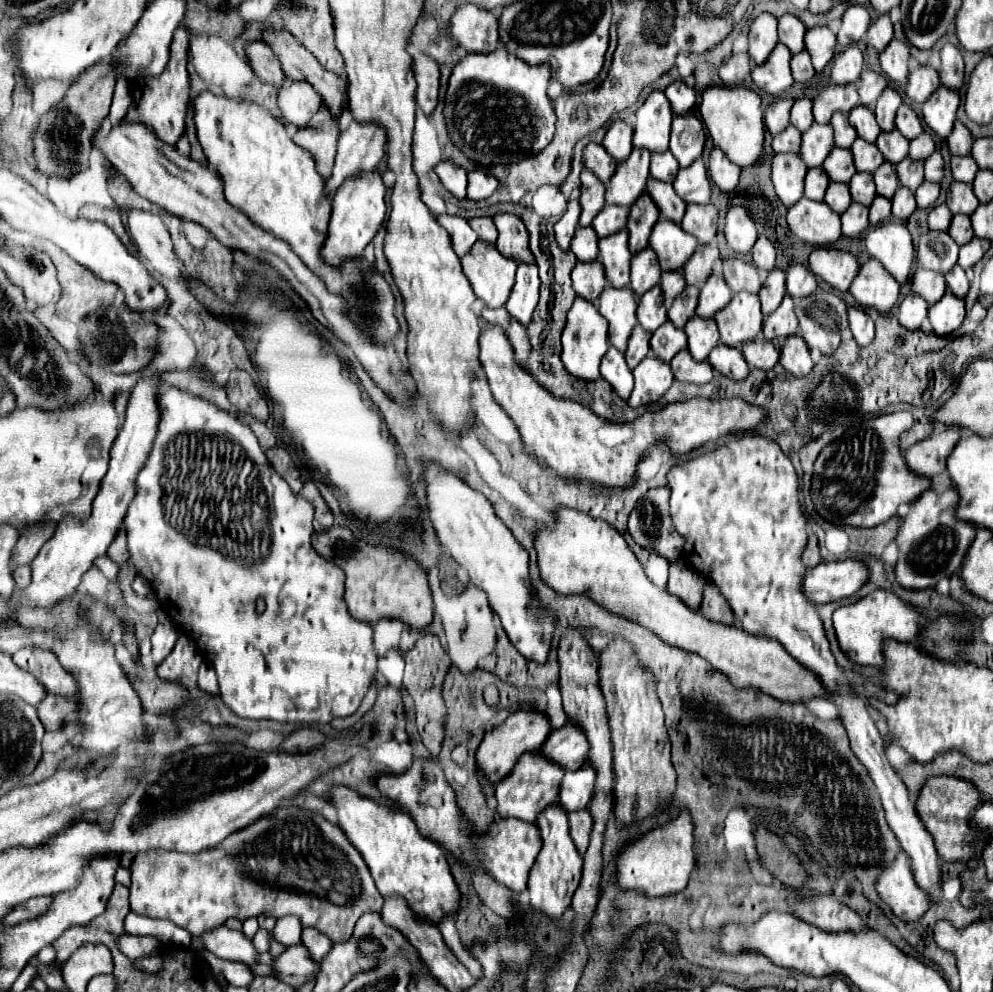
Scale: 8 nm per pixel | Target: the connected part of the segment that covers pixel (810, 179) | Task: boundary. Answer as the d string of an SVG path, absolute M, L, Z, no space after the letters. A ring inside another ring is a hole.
M817 166L817 168L809 168L807 172L807 182L805 182L805 196L811 198L811 200L817 200L821 202L825 198L825 192L827 192L827 184L829 184L829 176L827 172Z

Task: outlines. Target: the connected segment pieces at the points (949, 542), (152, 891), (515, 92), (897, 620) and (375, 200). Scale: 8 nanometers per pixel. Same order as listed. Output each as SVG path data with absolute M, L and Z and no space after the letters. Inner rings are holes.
M953 486L943 492L935 492L933 488L929 488L911 504L911 510L901 522L899 536L897 536L897 544L901 552L895 566L895 574L897 574L897 582L903 588L911 588L911 590L931 588L943 576L951 576L959 572L963 556L971 546L971 540L975 540L977 526L971 522L963 522L955 516L957 504L959 504L959 494L957 490L953 490Z
M279 806L279 810L275 810L275 814L271 818L263 818L259 822L255 822L255 826L247 826L239 832L235 832L231 838L235 838L235 844L227 846L227 844L219 844L215 850L217 850L217 856L215 856L215 850L205 850L203 854L163 854L163 858L135 858L133 860L133 874L131 874L131 896L129 896L129 902L131 902L131 910L137 912L137 914L145 914L145 916L151 916L151 918L165 918L165 920L171 920L175 922L177 926L189 930L191 934L199 936L207 930L211 930L213 926L221 926L227 918L237 918L237 920L247 920L251 916L259 916L261 912L273 916L273 918L283 918L283 916L297 916L301 920L301 924L305 928L317 928L319 932L327 934L329 938L333 938L333 942L343 942L347 938L351 938L353 934L353 928L355 928L355 922L359 920L361 914L365 912L379 912L383 908L383 896L379 894L373 878L371 878L371 872L367 868L367 864L363 862L361 854L357 852L357 848L347 840L347 836L343 834L343 830L335 824L331 824L329 820L325 820L321 814L317 812L311 812L311 810L305 810L305 808L299 808L299 806ZM335 890L339 894L345 894L347 896L347 902L343 906L339 904L333 904L329 900L329 892Z
M505 46L493 50L493 52L469 52L455 68L453 68L453 74L449 78L449 88L447 88L447 96L445 96L445 118L447 118L447 126L449 126L449 136L451 140L455 142L455 146L459 146L471 160L479 162L479 164L485 164L485 166L495 166L495 164L513 164L513 162L521 162L523 158L529 158L529 156L535 156L539 154L539 150L543 150L551 138L555 136L555 122L557 122L557 116L555 116L555 108L553 108L553 100L547 96L547 86L551 82L551 66L547 64L535 64L531 66L529 62L509 54L505 50Z
M875 590L865 598L857 600L855 604L841 606L833 614L833 626L837 632L837 640L841 650L855 662L855 664L869 664L869 666L883 666L883 640L899 640L899 642L917 642L921 632L921 612L917 606L901 600L897 594L887 590Z
M377 170L359 172L351 178L347 178L331 196L333 212L329 220L329 236L323 244L323 258L329 264L339 264L341 258L347 256L361 256L363 248L373 240L379 226L385 218L385 194L387 186L383 182L383 176Z

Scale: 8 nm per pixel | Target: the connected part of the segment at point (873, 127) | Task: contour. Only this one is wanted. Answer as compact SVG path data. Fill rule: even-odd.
M855 106L851 112L849 112L849 122L855 126L859 138L867 140L867 142L875 142L877 136L881 134L881 128L879 124L875 124L875 112L869 110L867 106Z

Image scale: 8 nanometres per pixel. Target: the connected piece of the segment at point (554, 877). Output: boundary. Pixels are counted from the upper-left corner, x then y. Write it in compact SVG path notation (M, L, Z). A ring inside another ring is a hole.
M557 802L555 804L549 804L543 812L539 812L537 816L537 828L539 828L539 834L541 834L541 840L543 840L543 846L541 846L541 852L529 872L529 884L527 884L527 892L531 896L531 904L549 914L551 918L559 918L565 908L571 904L571 896L573 892L577 890L579 886L579 880L581 880L581 866L583 866L583 858L579 856L571 836L569 836L569 820L567 820L567 812L563 810L563 806L559 806ZM563 878L567 882L567 892L565 896L561 896L557 892L557 880Z

